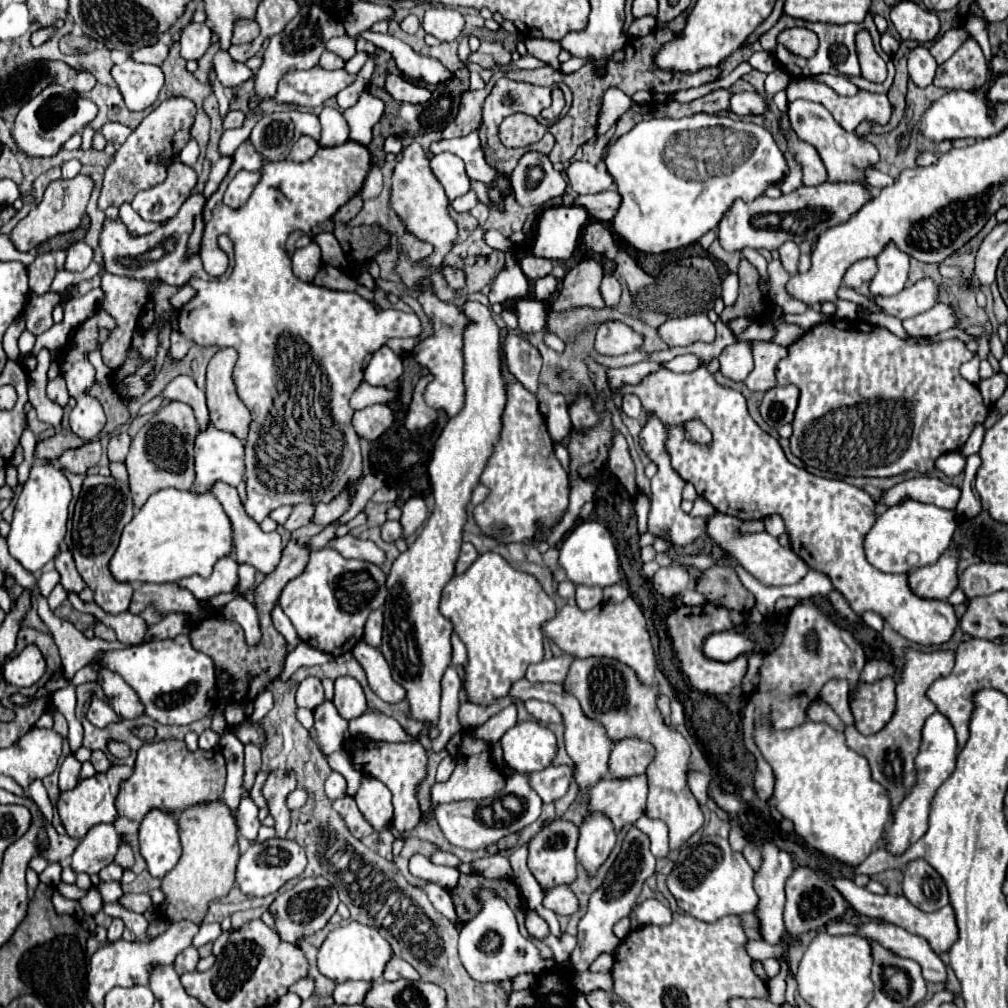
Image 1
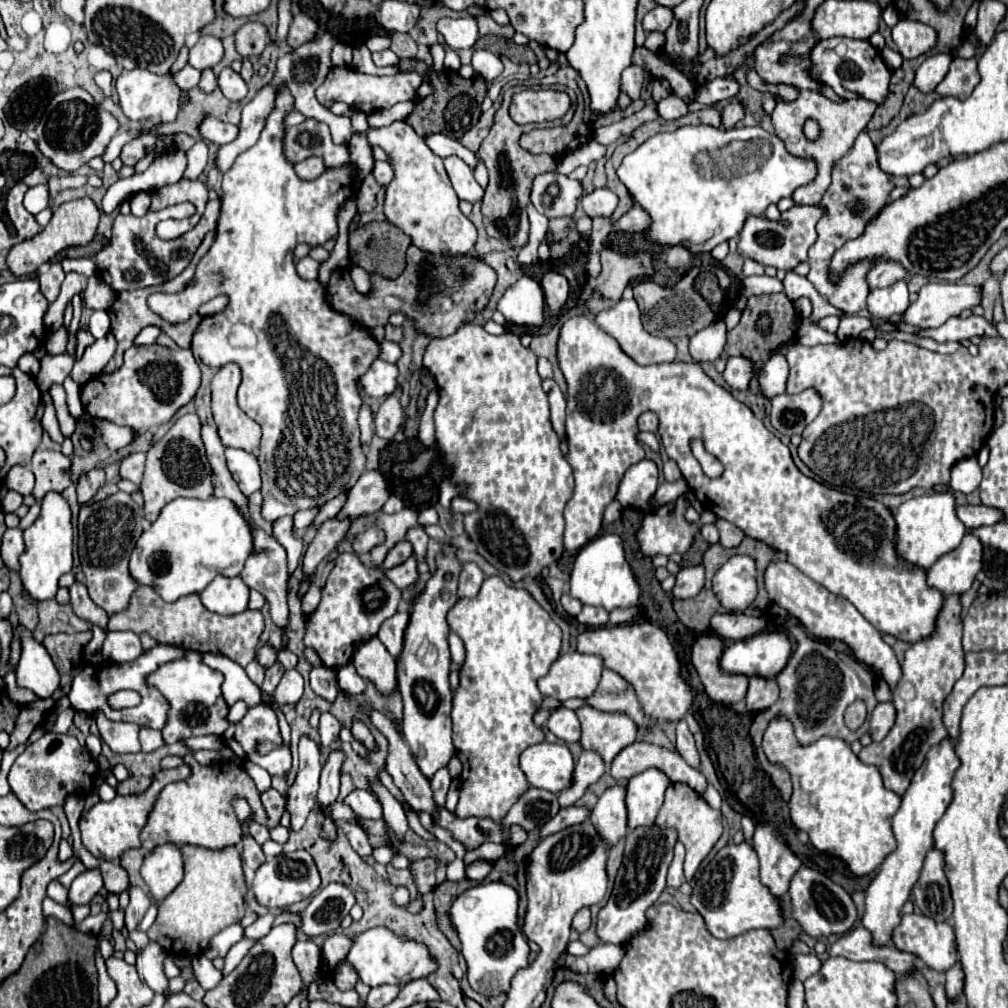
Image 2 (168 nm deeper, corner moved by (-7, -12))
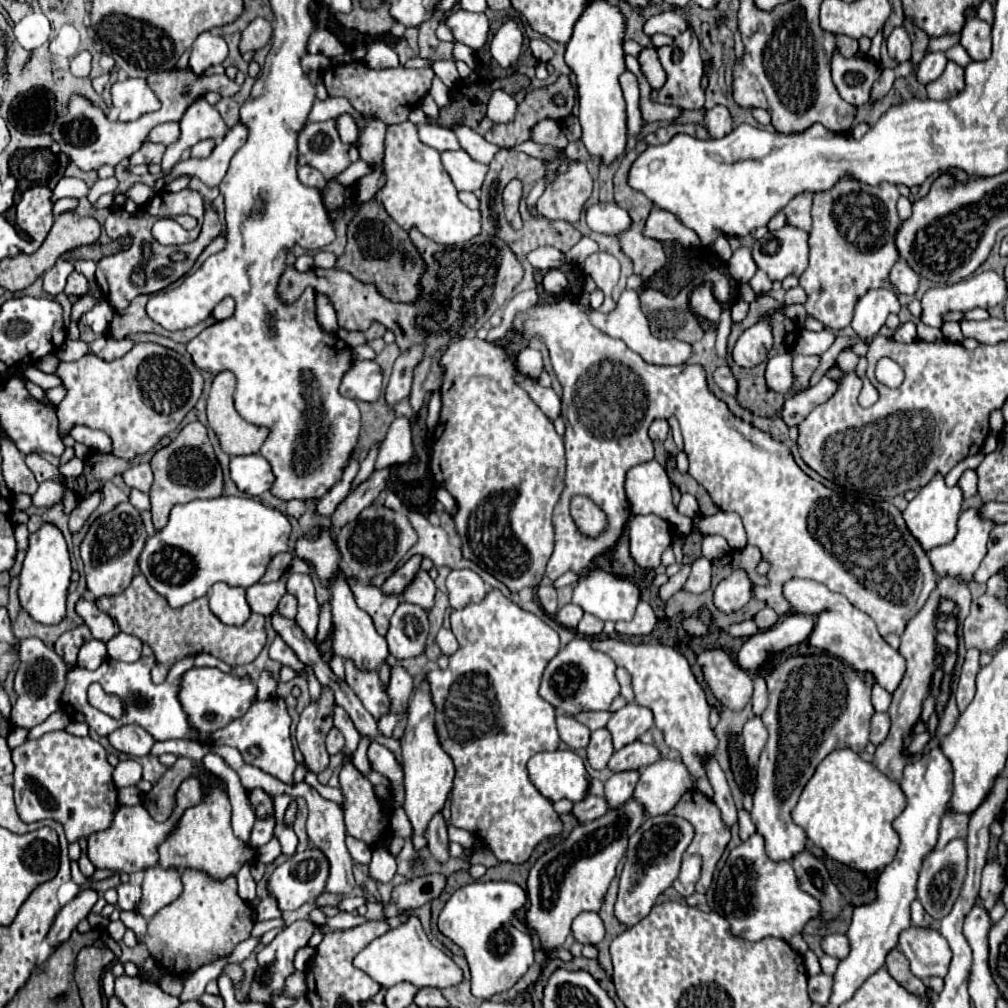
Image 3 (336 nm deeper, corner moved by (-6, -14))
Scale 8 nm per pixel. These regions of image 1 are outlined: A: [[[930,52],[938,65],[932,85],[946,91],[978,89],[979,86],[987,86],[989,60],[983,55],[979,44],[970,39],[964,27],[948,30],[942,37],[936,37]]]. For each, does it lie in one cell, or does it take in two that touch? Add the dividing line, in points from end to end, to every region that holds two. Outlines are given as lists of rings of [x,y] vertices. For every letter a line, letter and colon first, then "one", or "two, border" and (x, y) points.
A: two, border (969, 39), (953, 53), (938, 65)

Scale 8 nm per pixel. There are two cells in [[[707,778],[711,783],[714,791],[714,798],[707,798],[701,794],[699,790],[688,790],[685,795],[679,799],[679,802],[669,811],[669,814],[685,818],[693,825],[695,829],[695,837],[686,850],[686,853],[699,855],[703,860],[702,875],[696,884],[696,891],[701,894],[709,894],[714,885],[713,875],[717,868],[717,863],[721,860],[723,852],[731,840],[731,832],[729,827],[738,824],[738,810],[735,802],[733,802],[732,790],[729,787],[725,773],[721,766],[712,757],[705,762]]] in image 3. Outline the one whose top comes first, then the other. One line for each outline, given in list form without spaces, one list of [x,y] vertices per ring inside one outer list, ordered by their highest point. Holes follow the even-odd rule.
[[[712,757],[709,761],[705,762],[707,778],[711,783],[714,791],[714,798],[712,801],[719,811],[721,811],[721,819],[723,819],[726,826],[731,827],[738,824],[738,810],[735,802],[733,802],[732,790],[729,787],[725,773],[721,766]]]
[[[688,790],[685,795],[679,799],[679,802],[669,811],[669,814],[685,818],[693,825],[695,829],[695,837],[686,850],[686,853],[699,855],[703,860],[702,875],[696,884],[696,891],[701,894],[709,894],[714,885],[713,875],[717,868],[717,863],[721,860],[723,852],[731,840],[731,832],[729,827],[724,824],[721,819],[721,811],[719,807],[714,804],[712,799],[707,798],[704,794],[701,794],[699,790]]]

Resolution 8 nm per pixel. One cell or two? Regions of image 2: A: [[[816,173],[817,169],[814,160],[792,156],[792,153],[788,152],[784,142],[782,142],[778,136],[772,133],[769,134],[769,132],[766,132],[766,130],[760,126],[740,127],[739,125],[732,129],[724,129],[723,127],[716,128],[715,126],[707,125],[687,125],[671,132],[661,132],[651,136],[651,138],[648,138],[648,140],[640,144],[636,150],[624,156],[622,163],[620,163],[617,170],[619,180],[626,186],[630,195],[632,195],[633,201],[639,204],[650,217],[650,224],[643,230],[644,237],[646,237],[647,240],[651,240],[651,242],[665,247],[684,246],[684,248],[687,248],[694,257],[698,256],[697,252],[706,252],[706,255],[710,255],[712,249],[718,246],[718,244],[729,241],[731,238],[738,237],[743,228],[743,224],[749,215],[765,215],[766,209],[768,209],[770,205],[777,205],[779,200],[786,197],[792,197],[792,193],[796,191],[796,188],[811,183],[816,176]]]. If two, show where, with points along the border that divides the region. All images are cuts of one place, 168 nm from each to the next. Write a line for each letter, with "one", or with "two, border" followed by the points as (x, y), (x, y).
A: one

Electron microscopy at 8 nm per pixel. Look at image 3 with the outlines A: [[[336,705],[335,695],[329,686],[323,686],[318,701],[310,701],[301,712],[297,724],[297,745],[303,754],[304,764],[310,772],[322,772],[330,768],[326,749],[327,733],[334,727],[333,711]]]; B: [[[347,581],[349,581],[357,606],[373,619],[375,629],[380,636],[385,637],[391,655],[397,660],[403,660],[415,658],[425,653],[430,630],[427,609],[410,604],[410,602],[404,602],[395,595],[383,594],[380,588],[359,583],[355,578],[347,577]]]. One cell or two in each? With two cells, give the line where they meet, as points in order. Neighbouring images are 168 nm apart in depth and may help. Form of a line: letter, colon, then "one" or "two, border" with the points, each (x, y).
A: one
B: two, border (401, 600), (390, 617), (384, 636)

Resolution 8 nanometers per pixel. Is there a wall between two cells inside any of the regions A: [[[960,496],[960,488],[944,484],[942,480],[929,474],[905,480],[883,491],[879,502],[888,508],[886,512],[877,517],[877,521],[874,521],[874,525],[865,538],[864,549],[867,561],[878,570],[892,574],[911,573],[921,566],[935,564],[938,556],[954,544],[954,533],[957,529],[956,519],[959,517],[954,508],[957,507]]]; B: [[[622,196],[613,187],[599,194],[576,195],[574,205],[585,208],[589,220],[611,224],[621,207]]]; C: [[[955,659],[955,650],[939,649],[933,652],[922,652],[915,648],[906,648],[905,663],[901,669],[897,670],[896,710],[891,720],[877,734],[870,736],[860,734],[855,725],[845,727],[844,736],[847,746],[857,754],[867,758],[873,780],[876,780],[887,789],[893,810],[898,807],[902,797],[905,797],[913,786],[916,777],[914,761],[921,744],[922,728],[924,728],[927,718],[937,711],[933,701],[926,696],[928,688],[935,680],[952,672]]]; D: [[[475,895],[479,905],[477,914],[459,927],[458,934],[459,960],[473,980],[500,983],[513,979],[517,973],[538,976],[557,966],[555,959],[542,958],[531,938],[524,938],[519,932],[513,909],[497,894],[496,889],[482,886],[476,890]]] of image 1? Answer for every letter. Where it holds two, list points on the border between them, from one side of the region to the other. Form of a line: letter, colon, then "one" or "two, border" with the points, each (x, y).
A: two, border (887, 506), (897, 503), (906, 496), (912, 496), (917, 500), (953, 510)
B: one
C: one
D: one

